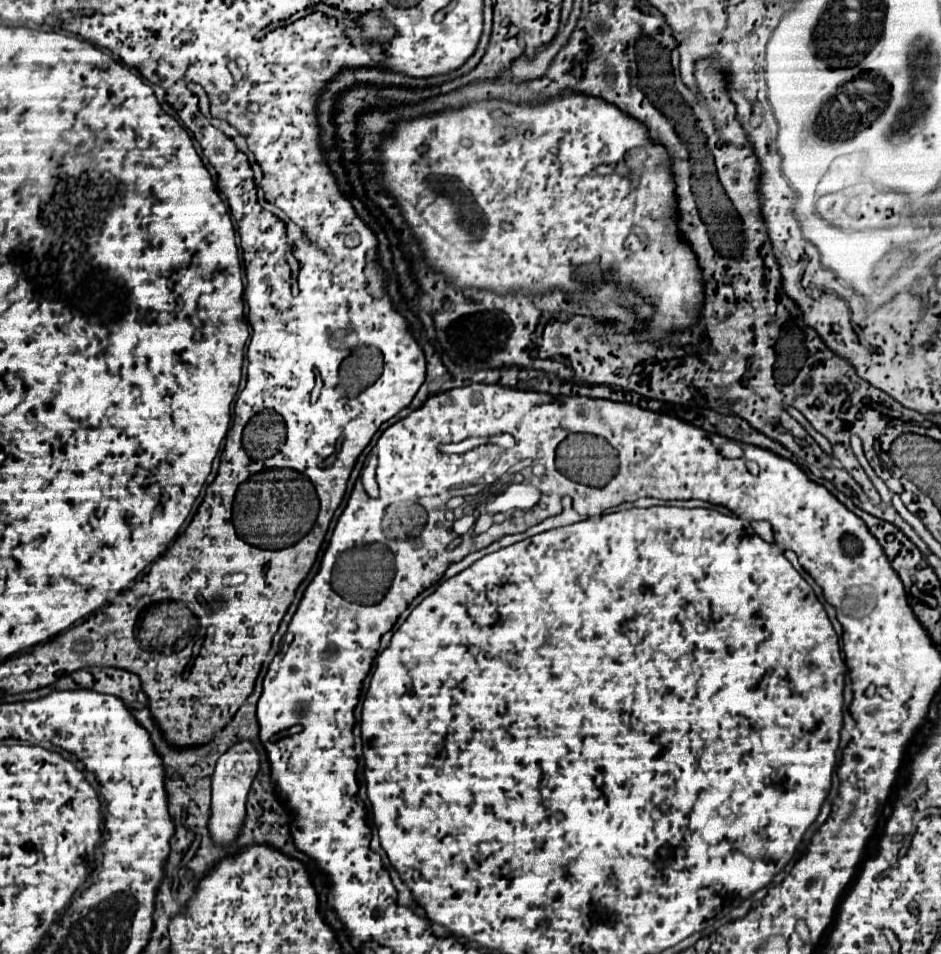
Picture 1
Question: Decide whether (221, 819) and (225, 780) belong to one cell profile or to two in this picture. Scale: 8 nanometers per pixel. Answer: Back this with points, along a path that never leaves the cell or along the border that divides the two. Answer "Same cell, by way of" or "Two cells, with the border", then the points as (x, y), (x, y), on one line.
Same cell, by way of (223, 799)

